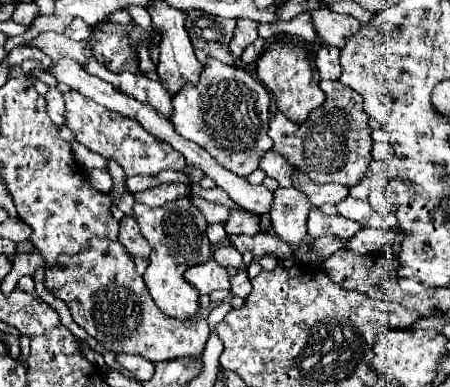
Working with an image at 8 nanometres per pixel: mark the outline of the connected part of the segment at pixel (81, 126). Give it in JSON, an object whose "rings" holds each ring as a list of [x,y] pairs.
{"rings":[[[76,90],[66,92],[64,98],[66,98],[64,124],[74,132],[76,142],[102,154],[104,158],[110,158],[110,156],[116,158],[120,162],[120,166],[124,168],[126,176],[154,176],[162,170],[176,170],[178,172],[184,168],[186,158],[180,152],[176,152],[170,144],[158,142],[136,120],[114,114],[114,112],[106,110],[104,106],[96,104],[94,100],[84,98]]]}

